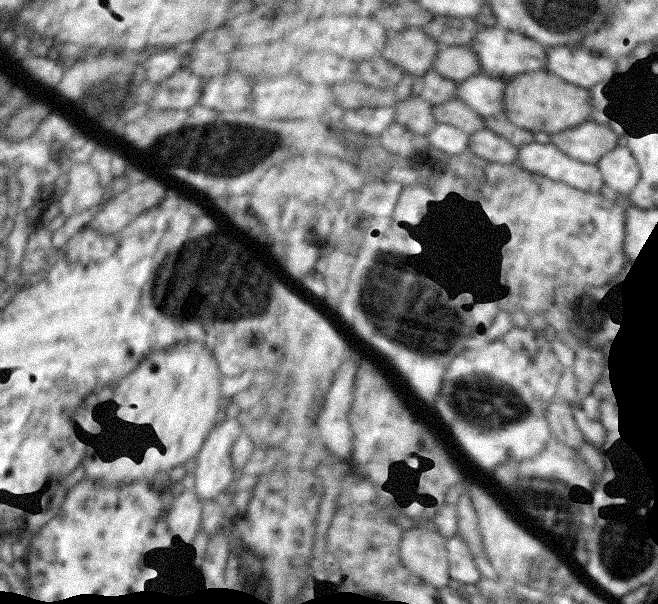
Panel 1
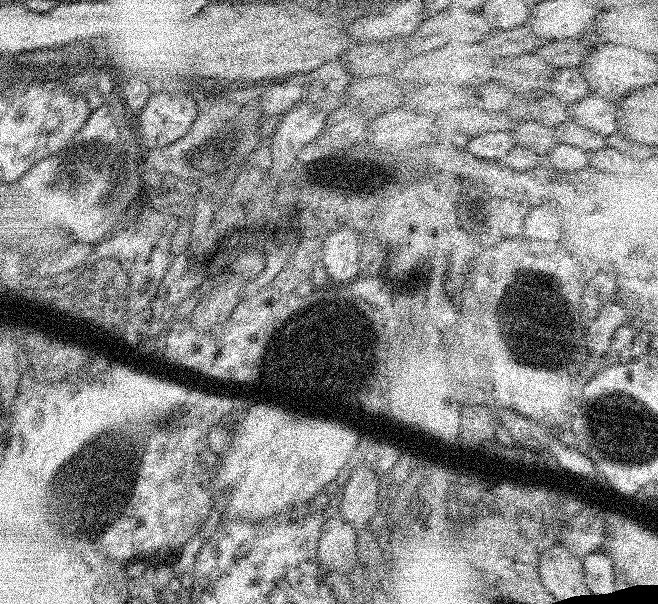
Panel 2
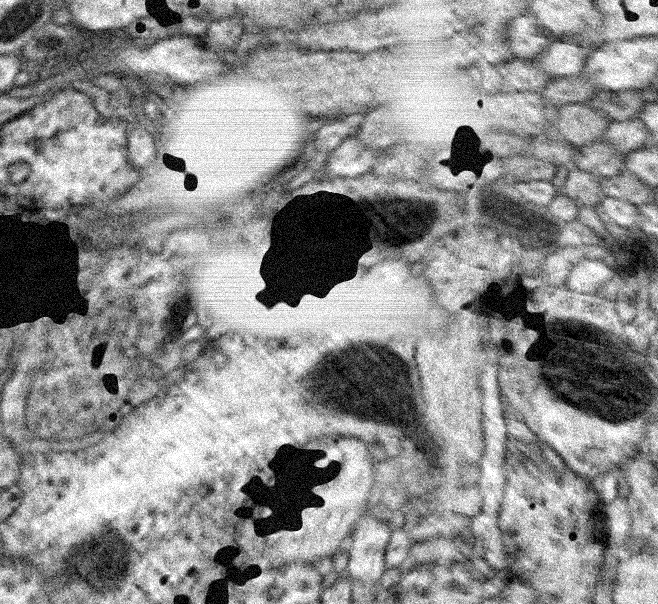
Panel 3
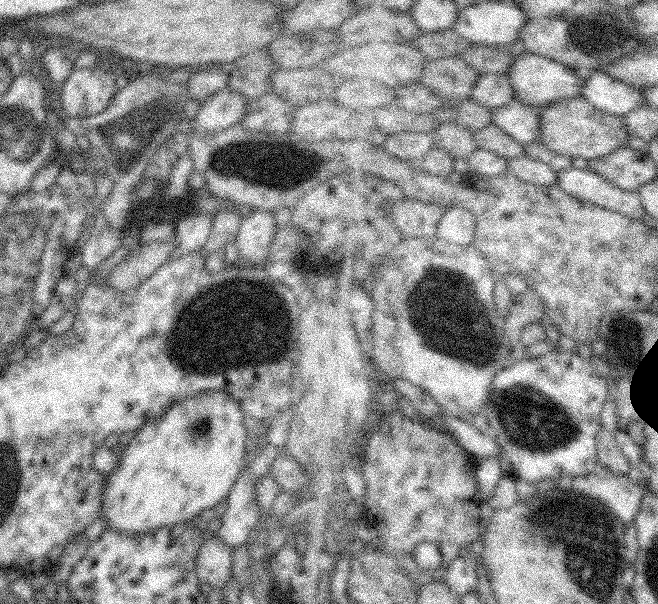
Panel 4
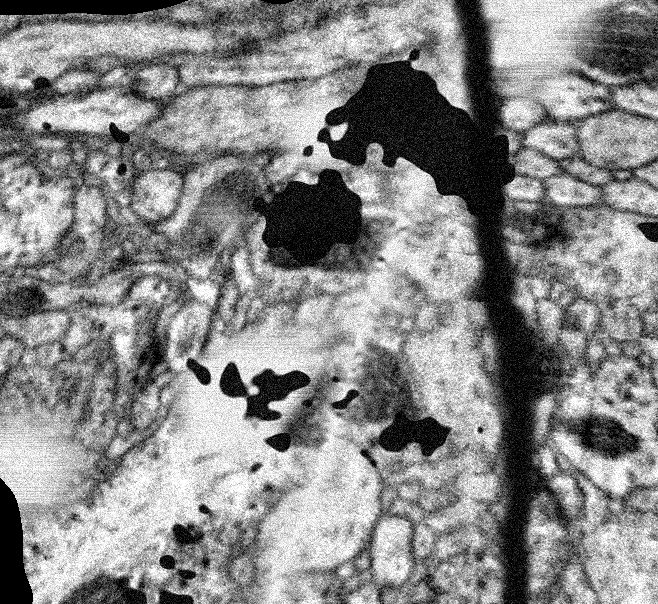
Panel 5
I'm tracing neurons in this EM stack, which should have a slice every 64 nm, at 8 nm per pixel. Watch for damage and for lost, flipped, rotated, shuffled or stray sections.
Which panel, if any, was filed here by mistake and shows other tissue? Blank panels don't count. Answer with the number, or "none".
none

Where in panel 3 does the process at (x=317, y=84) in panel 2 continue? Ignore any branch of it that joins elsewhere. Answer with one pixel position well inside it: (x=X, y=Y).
(x=382, y=129)

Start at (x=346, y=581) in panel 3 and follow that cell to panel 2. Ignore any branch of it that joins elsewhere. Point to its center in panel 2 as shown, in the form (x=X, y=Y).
(x=338, y=547)

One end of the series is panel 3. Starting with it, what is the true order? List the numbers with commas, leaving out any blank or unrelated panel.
3, 5, 1, 4, 2

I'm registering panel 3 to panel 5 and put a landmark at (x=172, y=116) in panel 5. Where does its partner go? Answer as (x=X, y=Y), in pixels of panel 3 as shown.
(x=231, y=73)

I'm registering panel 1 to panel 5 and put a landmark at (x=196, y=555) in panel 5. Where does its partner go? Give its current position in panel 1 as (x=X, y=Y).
(x=57, y=407)

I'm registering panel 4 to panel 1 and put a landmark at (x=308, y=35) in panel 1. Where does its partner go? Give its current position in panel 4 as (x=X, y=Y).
(x=353, y=59)

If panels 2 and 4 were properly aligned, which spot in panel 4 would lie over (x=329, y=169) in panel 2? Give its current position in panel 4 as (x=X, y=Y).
(x=244, y=157)

